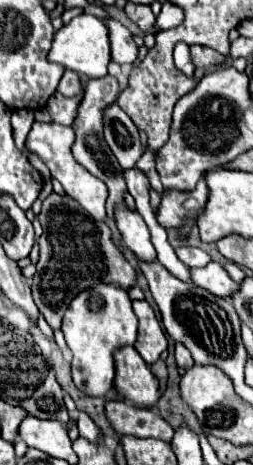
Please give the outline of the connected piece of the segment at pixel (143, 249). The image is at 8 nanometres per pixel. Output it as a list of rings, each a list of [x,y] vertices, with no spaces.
[[[125,203],[115,205],[115,223],[117,223],[117,229],[121,231],[123,243],[135,253],[137,259],[141,259],[141,261],[157,259],[149,229],[137,211],[129,209]]]

